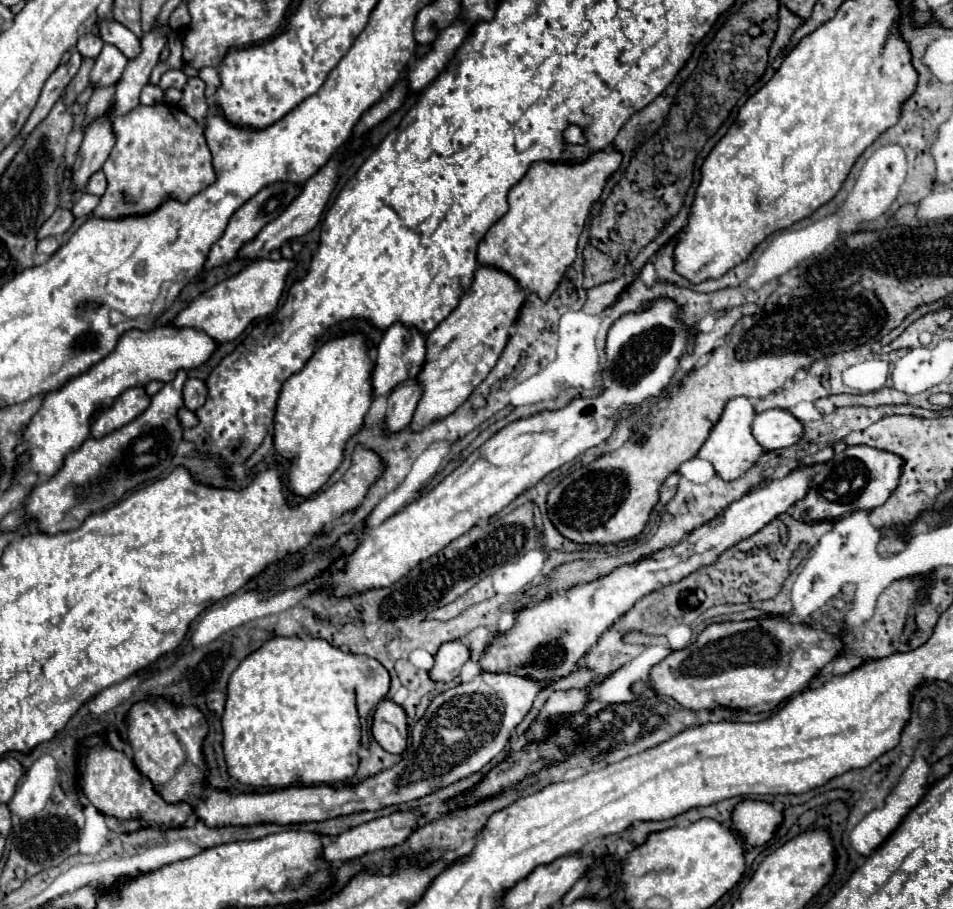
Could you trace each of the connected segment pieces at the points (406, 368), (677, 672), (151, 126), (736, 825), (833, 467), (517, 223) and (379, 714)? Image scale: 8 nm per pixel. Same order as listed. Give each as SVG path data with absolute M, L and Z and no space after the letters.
M394 323L390 325L384 335L382 341L378 345L378 355L376 355L376 367L372 373L372 391L374 397L378 395L388 395L398 383L414 377L422 363L424 363L424 353L426 353L426 333L416 329L416 327L408 327L402 323Z
M748 619L748 621L728 621L728 623L712 623L708 625L698 639L686 649L672 651L666 659L654 665L648 673L648 679L632 683L630 691L638 697L648 687L656 691L660 697L672 697L678 705L690 711L714 711L718 707L742 709L748 713L774 711L782 701L806 689L806 685L814 679L816 671L822 669L828 661L832 661L842 649L838 635L830 635L824 629L812 629L804 623L792 625L782 619Z
M156 103L156 105L138 105L132 113L114 115L112 127L116 133L116 145L102 165L102 171L108 179L108 189L100 199L100 205L94 209L96 217L124 217L124 215L144 215L154 211L166 197L176 197L180 201L188 201L210 183L214 183L216 173L212 169L212 155L202 135L202 127L186 115L182 109Z
M740 801L732 813L730 829L740 835L740 841L750 847L764 845L772 839L776 827L782 823L782 813L766 801Z
M866 445L848 447L846 451L834 455L832 461L822 463L822 469L814 471L812 485L806 497L798 501L794 509L808 513L810 521L828 521L828 523L836 519L844 519L856 513L856 509L872 511L880 507L896 489L900 469L902 469L902 459L888 451L866 447Z
M600 149L584 161L538 161L524 179L508 193L510 211L488 229L478 245L478 263L496 265L506 271L524 267L524 275L512 275L524 289L548 299L558 287L564 271L576 259L578 239L584 231L592 205L600 199L608 179L620 167L618 149Z
M390 699L380 701L374 713L372 735L388 753L404 753L408 747L408 717L404 709Z

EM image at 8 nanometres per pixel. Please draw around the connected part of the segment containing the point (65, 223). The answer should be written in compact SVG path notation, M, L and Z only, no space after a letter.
M58 207L54 211L54 215L38 229L38 239L44 239L48 235L62 235L70 229L70 225L74 223L74 215L70 209L62 209Z

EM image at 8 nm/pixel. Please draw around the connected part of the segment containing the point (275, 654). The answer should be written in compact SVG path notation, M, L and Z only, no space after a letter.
M274 637L266 641L238 665L228 681L226 711L222 715L222 745L228 773L244 785L270 789L292 785L336 785L352 779L358 769L356 753L360 747L358 699L354 693L360 681L376 681L376 693L388 693L390 689L390 675L376 663L376 659L344 653L332 647L326 639L312 637L302 641L298 637Z

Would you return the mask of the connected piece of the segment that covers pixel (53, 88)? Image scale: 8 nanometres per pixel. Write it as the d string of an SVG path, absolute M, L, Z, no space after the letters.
M72 51L70 61L64 63L64 65L60 65L60 67L48 77L48 81L46 81L46 85L44 85L44 89L42 89L42 95L40 95L40 99L38 99L38 103L36 103L32 115L28 117L28 121L26 121L26 125L24 125L22 133L20 133L22 137L28 135L28 133L48 115L48 111L54 107L54 103L56 103L58 97L64 93L64 89L68 87L68 83L72 81L72 77L76 75L78 69L80 69L80 53L78 53L78 51Z

